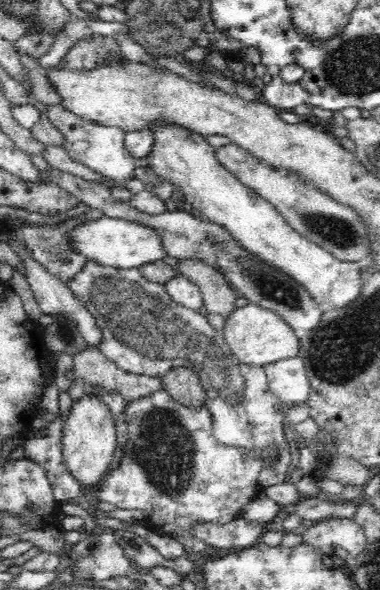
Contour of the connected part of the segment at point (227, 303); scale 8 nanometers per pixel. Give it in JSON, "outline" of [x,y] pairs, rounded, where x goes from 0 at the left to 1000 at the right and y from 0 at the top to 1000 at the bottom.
{"outline":[[[508,437],[471,441],[466,458],[468,466],[489,468],[529,490],[537,519],[553,532],[579,532],[595,541],[626,520],[626,498],[595,476],[584,461]]]}

